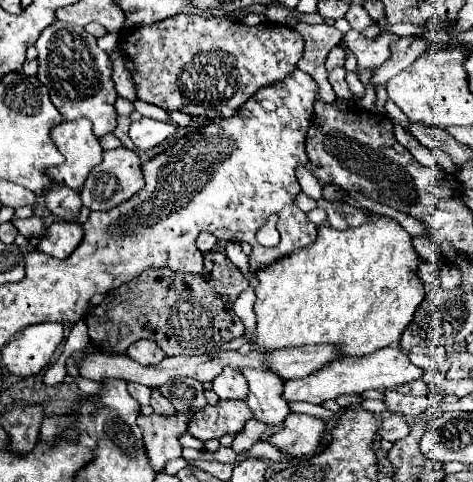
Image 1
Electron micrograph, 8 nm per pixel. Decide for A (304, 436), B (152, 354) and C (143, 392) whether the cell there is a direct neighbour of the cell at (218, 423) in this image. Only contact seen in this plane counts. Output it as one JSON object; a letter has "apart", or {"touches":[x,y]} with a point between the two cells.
{"A":"apart","B":"apart","C":"apart"}

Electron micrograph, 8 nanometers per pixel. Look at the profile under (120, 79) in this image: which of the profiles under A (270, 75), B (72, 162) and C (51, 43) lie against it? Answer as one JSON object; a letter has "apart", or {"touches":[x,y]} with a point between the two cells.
{"A":{"touches":[134,85]},"B":"apart","C":{"touches":[113,82]}}

